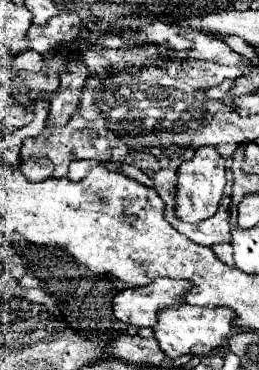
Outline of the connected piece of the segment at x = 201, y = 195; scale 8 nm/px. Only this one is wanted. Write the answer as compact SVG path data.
M200 147L190 161L184 161L178 169L178 197L176 197L176 215L184 221L196 223L208 219L216 213L226 185L224 159L216 153L216 147Z

